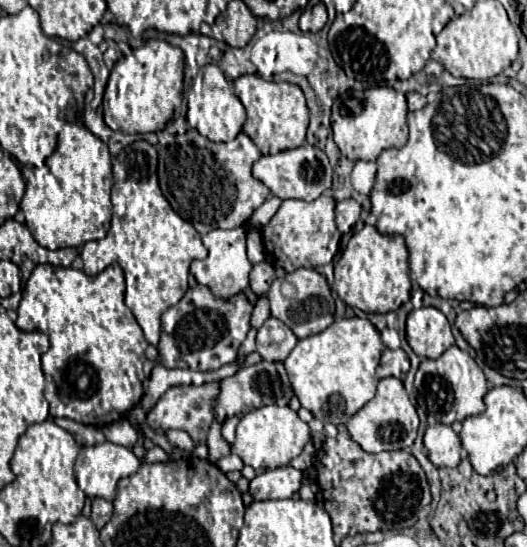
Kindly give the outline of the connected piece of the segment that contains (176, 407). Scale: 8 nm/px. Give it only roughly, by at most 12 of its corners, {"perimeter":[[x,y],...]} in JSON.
{"perimeter":[[217,383],[169,387],[147,413],[151,429],[207,439]]}

